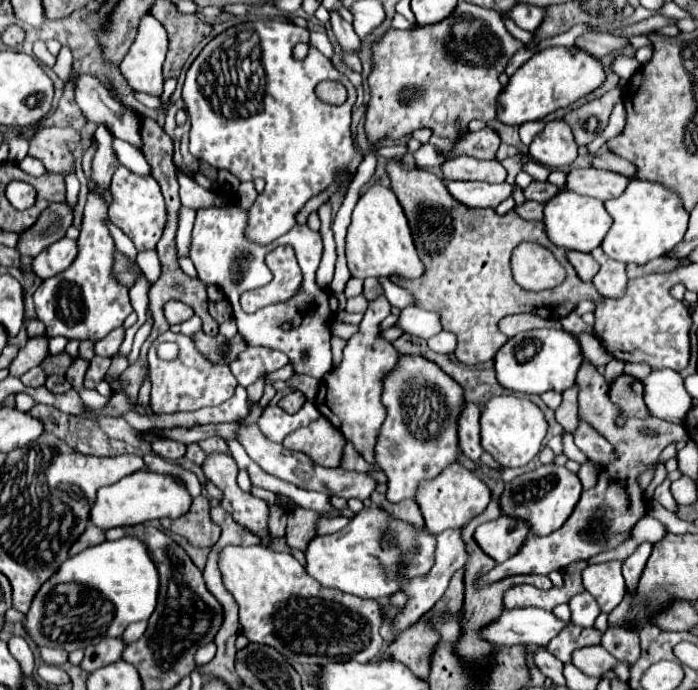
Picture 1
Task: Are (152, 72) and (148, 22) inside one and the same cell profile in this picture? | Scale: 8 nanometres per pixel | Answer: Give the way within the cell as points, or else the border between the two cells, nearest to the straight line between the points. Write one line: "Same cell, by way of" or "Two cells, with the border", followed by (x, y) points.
Same cell, by way of (152, 47)

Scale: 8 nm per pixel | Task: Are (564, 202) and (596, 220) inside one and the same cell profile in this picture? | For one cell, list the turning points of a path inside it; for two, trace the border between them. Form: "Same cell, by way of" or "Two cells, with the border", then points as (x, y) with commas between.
Same cell, by way of (591, 216)

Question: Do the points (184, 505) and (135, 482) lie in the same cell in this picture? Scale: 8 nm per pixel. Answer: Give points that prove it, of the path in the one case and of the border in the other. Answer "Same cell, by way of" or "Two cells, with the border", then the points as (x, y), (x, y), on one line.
Same cell, by way of (134, 489)

